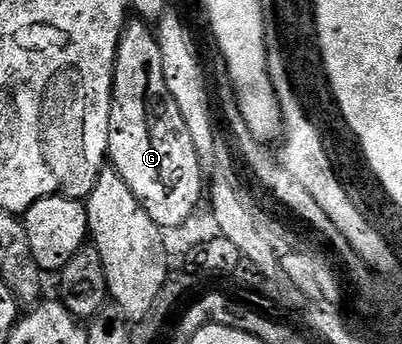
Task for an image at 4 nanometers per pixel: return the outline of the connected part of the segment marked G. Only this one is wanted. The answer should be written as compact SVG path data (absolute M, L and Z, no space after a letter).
M130 22L122 29L122 37L118 43L118 53L116 54L116 62L114 63L114 93L112 94L112 102L110 103L110 129L108 130L108 153L109 163L120 174L120 178L124 178L124 182L128 182L128 190L132 190L132 194L140 202L140 206L144 206L144 210L148 210L148 218L152 218L152 222L156 222L163 230L170 228L178 228L194 211L198 208L198 203L204 200L204 180L202 184L202 164L203 157L199 156L196 146L192 142L192 134L188 134L188 126L184 126L184 114L181 112L180 106L176 106L176 102L172 98L172 94L166 85L164 78L164 62L160 54L160 46L156 39L156 32L149 23L146 22Z

